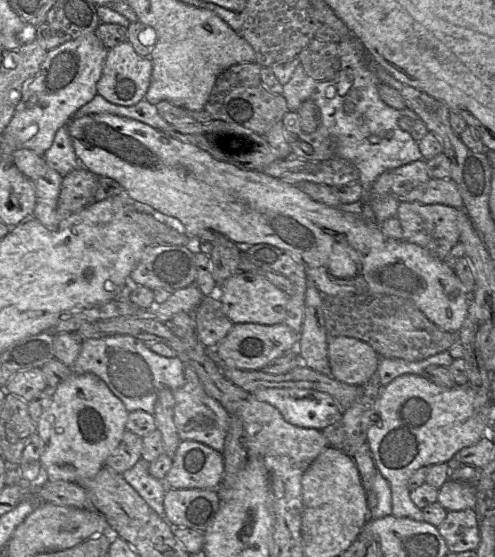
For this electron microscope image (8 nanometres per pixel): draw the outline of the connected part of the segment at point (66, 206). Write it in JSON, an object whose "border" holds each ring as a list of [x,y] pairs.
{"border":[[[84,167],[63,177],[58,198],[59,214],[67,217],[86,208],[94,201],[98,176]]]}

